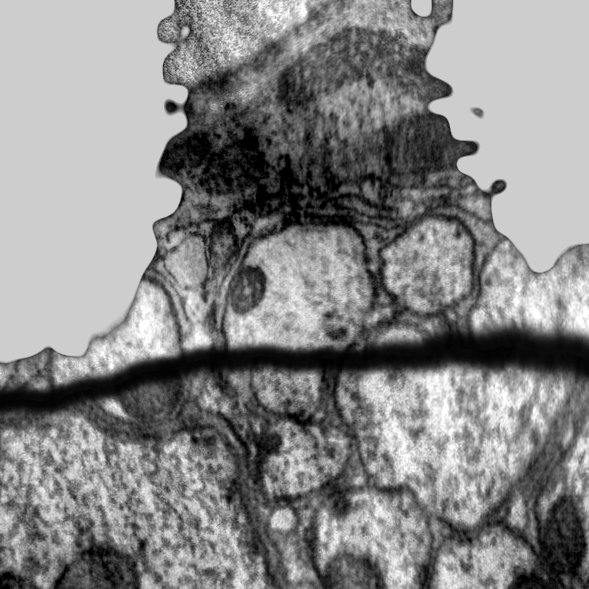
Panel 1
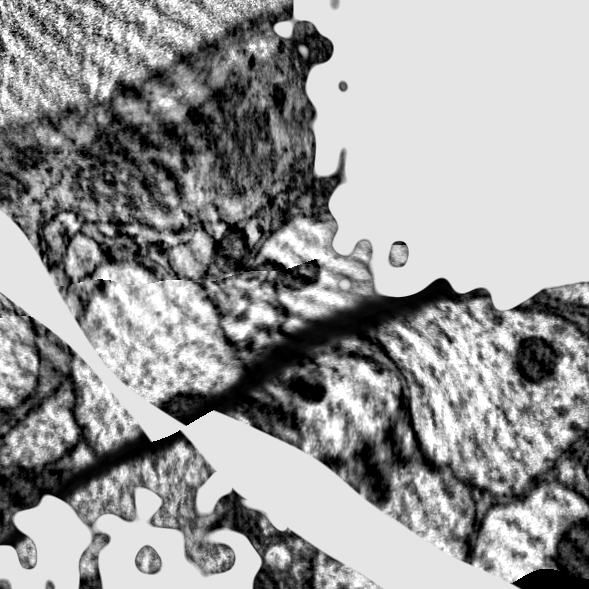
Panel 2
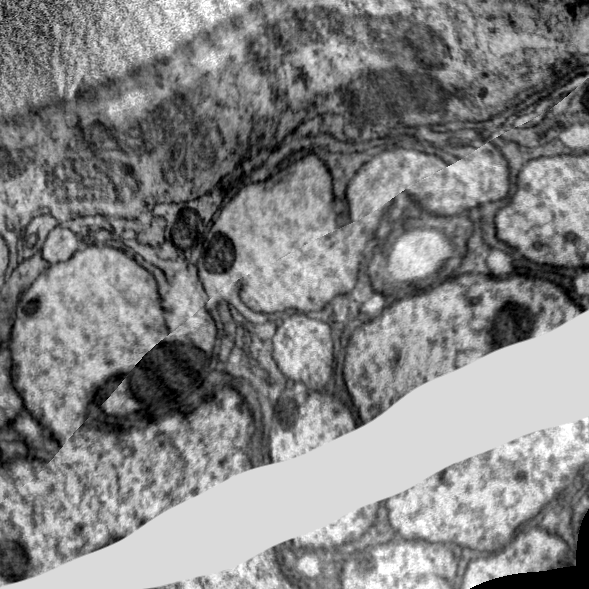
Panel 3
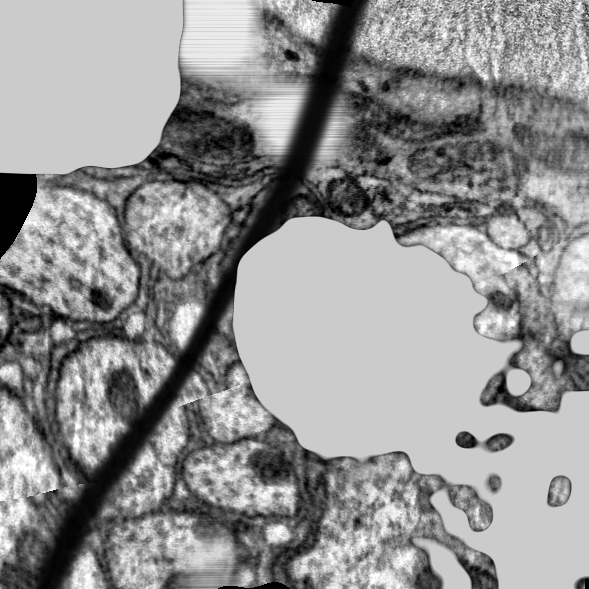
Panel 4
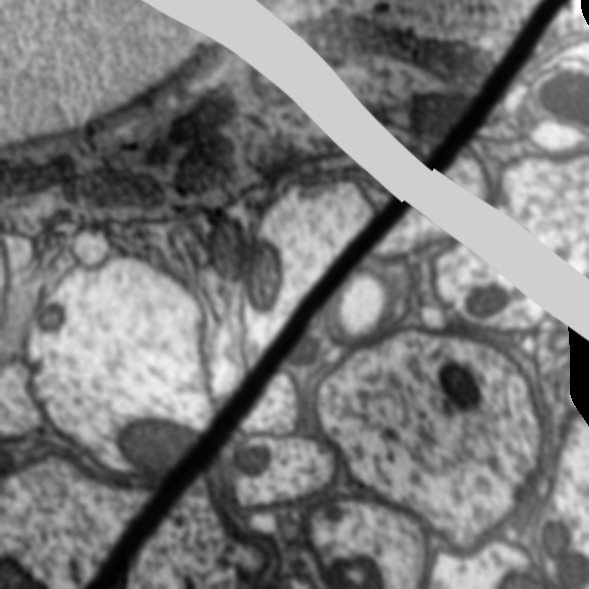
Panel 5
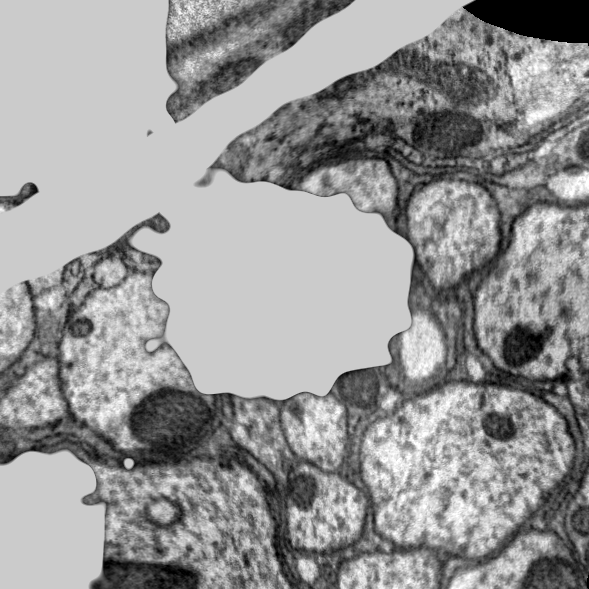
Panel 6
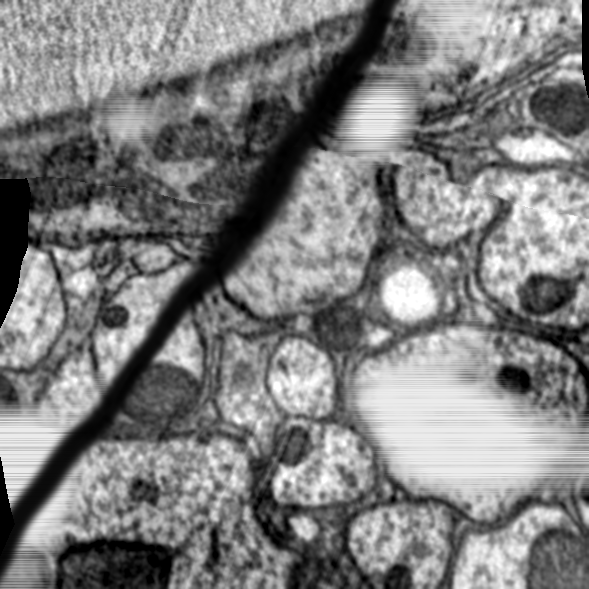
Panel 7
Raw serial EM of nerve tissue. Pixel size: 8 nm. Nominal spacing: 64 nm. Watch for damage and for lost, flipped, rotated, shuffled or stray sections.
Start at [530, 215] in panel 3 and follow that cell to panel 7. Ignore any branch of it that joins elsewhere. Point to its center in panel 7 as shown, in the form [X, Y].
[578, 249]

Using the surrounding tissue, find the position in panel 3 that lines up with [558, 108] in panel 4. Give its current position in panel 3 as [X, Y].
[8, 126]

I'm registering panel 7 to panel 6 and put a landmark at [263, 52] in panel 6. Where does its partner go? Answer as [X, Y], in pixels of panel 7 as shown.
[284, 99]

